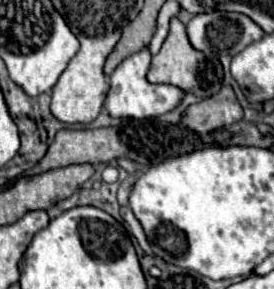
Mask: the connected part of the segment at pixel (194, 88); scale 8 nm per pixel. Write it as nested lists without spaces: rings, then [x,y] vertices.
[[[172,19],[170,23],[170,33],[160,49],[158,55],[152,57],[152,65],[148,71],[148,81],[150,83],[168,83],[168,85],[176,85],[188,93],[194,93],[198,97],[210,97],[214,93],[220,91],[222,87],[222,65],[218,61],[218,57],[208,57],[202,51],[196,51],[186,35],[186,27],[178,21]]]

